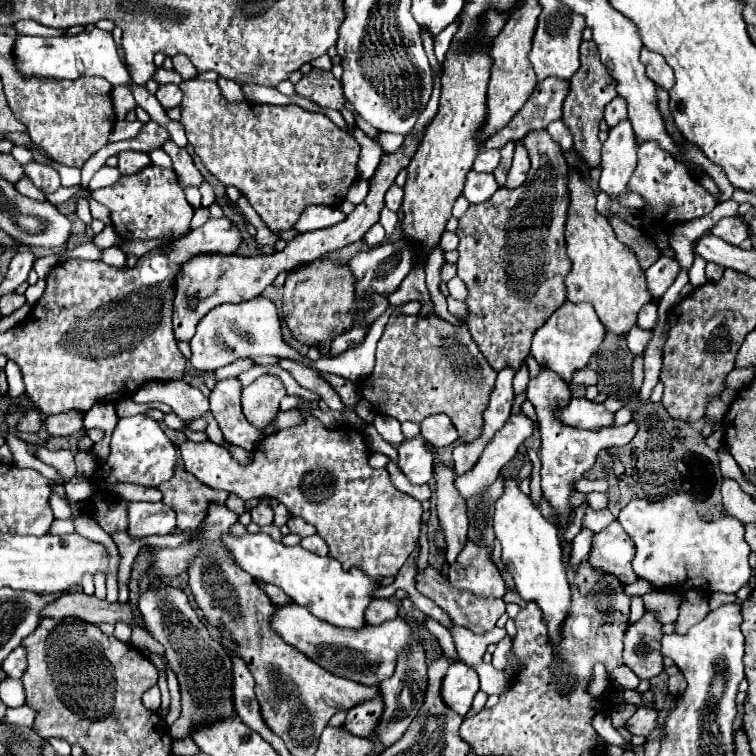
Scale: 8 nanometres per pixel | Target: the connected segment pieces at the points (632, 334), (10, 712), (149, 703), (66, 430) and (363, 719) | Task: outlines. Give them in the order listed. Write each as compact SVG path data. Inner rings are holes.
M632 326L632 330L626 334L626 340L628 340L628 348L632 354L642 354L644 352L644 346L650 338L650 332L642 330L640 326Z
M20 706L20 708L8 708L6 710L6 722L12 722L12 724L18 724L18 726L28 726L32 728L32 722L34 722L34 710L30 706Z
M152 686L150 690L144 692L142 704L144 704L148 710L154 710L154 712L160 708L160 690L158 690L158 686Z
M72 410L46 418L46 428L52 436L70 436L84 428L84 412Z
M378 700L364 702L364 704L354 706L352 710L348 710L344 728L352 734L372 738L382 714L384 714L384 702L378 702Z

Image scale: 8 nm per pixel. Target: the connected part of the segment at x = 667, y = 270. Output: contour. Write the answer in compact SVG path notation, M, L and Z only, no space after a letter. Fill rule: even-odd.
M660 256L656 264L652 264L646 270L646 280L648 280L648 292L652 294L654 300L662 298L662 294L672 286L680 272L680 266L676 260L670 260L666 256Z

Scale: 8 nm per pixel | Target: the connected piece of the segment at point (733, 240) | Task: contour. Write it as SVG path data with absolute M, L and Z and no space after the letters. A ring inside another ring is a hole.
M728 216L728 218L722 218L710 232L712 232L714 236L722 238L724 242L734 244L734 246L738 246L742 240L748 238L746 224L740 220L740 216Z

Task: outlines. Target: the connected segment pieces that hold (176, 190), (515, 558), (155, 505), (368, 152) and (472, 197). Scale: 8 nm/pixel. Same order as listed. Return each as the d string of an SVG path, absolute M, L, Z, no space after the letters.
M150 164L136 174L120 176L120 180L112 186L94 190L92 196L110 210L112 226L120 240L168 238L168 242L174 242L176 238L182 238L182 234L190 232L194 208L188 204L180 184L176 182L174 170Z
M504 476L504 494L496 500L494 532L502 544L502 562L516 582L518 594L526 602L536 602L548 624L552 642L560 638L560 626L570 610L570 588L566 570L562 566L562 548L556 526L542 516L538 506L518 488L514 476Z
M128 502L128 536L142 540L152 534L172 534L176 514L162 502Z
M350 128L356 142L360 144L360 160L358 160L358 178L370 180L376 172L376 166L380 164L380 148L372 144L372 140L366 138L366 134L360 128Z
M470 170L462 196L472 204L480 204L480 202L490 200L496 190L498 190L498 184L496 184L494 174L480 174L480 172Z

